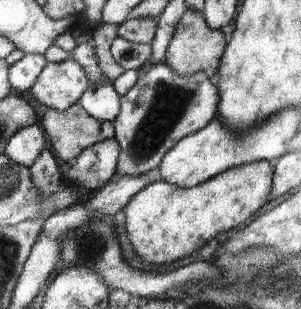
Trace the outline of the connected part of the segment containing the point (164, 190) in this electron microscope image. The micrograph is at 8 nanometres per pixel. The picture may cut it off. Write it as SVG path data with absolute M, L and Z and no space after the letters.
M259 160L236 166L190 188L173 187L155 179L123 207L126 237L133 254L150 265L171 263L198 251L209 239L245 223L269 200L273 166Z

